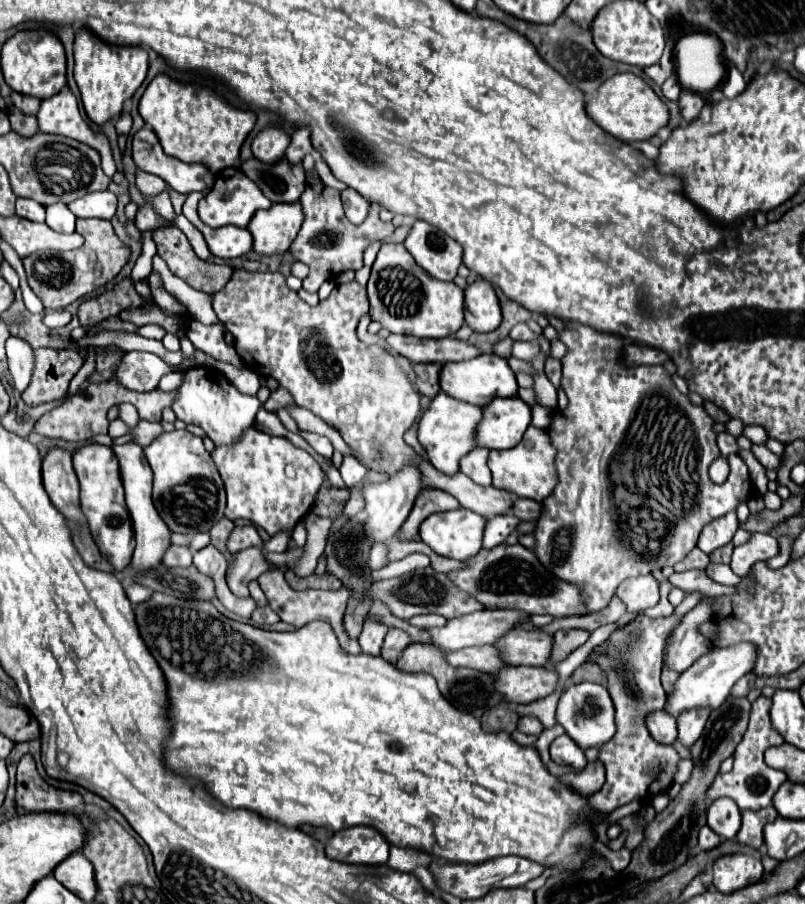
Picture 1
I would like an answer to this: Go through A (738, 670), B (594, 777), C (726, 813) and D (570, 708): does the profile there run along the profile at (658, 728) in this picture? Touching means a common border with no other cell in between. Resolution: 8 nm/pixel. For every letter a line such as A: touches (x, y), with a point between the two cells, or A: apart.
A: touches (669, 714)
B: apart
C: apart
D: apart

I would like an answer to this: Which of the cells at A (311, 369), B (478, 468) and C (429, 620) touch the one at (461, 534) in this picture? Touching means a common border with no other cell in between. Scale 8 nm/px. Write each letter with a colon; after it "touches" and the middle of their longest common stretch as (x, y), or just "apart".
A: touches (474, 511)
B: apart
C: apart

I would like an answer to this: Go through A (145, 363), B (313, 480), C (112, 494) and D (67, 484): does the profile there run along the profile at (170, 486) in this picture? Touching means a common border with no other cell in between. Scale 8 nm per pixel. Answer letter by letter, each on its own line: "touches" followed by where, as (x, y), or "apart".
A: apart
B: touches (222, 482)
C: apart
D: apart

